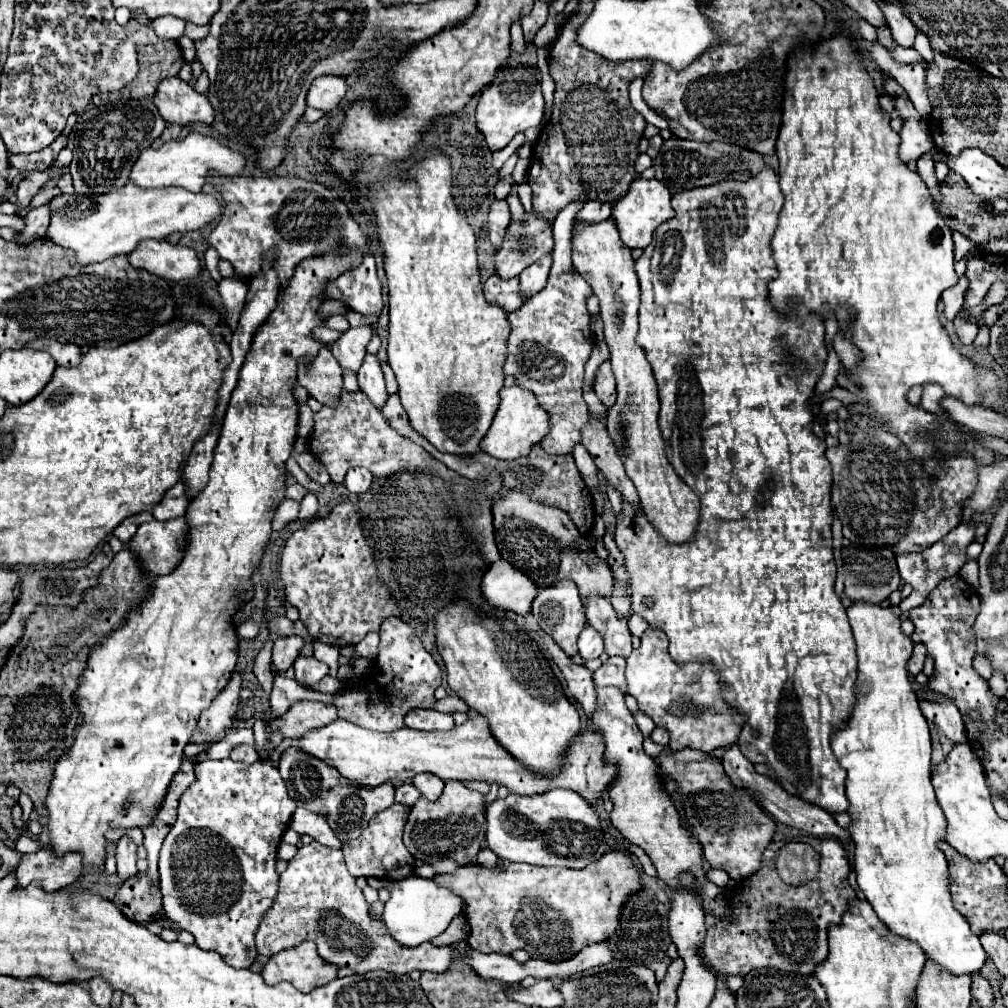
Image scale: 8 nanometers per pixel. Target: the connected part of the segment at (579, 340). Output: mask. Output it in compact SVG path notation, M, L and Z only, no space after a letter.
M571 202L553 222L555 250L551 276L539 294L529 298L519 310L511 312L511 336L509 336L509 356L505 360L505 374L515 376L521 388L531 390L537 402L549 414L551 432L541 442L541 448L549 454L571 454L575 444L581 442L581 428L589 420L587 404L581 394L583 368L589 360L593 336L589 330L587 298L593 294L591 286L575 272L571 264L571 228L575 214L585 206L585 202Z

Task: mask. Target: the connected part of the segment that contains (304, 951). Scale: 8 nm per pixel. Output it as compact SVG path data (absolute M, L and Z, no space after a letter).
M303 942L297 948L283 950L273 956L263 968L263 980L267 984L291 982L301 992L311 992L325 982L337 978L337 966L331 966L317 954L315 942Z

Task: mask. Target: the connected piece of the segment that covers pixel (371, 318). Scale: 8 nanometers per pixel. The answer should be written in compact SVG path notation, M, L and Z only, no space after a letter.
M349 310L349 312L345 313L344 316L347 318L350 327L355 328L364 325L371 326L372 324L377 323L380 314L364 316L362 314Z

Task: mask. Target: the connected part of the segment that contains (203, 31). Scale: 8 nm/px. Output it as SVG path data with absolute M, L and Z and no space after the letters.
M187 22L187 28L185 28L185 36L191 38L191 40L201 40L209 34L209 26L197 26L193 22Z

